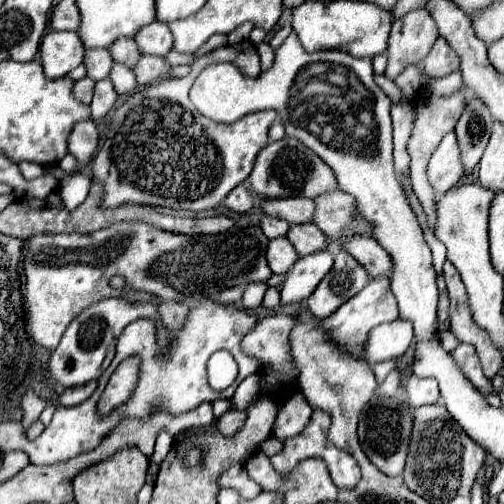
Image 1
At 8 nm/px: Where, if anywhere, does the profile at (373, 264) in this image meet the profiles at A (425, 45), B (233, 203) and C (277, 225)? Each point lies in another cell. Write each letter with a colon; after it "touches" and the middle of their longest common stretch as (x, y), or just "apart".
A: apart
B: apart
C: apart

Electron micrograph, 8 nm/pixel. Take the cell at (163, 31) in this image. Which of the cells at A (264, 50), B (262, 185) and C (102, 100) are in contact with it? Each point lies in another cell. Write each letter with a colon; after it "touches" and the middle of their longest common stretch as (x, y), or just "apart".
A: apart
B: apart
C: apart

